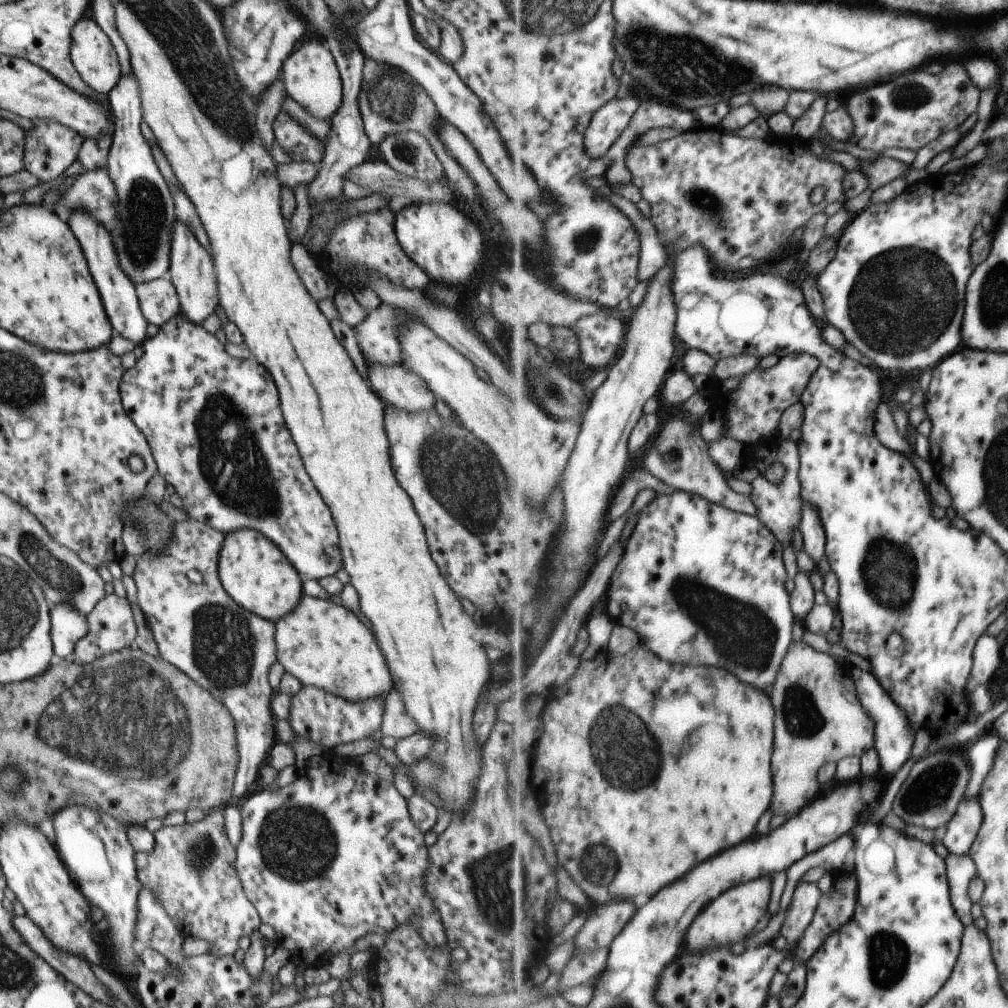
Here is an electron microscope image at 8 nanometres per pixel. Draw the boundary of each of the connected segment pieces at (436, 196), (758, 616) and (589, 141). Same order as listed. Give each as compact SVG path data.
M383 161L378 162L363 162L353 168L350 168L344 175L342 180L352 182L356 186L361 186L368 193L384 192L389 195L389 204L387 207L389 210L397 216L401 208L409 206L411 200L415 198L422 198L422 201L440 201L447 203L451 200L454 193L453 189L449 187L449 184L443 180L435 180L435 182L423 182L423 180L417 180L417 178L405 177L398 172L395 172L391 167L387 166Z
M670 489L663 494L657 493L655 498L638 515L636 527L626 542L624 556L613 574L611 588L609 588L607 614L611 616L613 622L635 630L640 635L641 642L663 660L687 664L687 654L689 654L689 662L693 662L697 658L697 664L721 666L728 672L734 673L735 676L739 676L739 680L745 684L751 684L763 692L766 687L773 688L777 683L777 676L781 672L781 664L783 664L785 656L789 654L789 648L793 648L795 644L793 642L793 624L797 621L792 610L792 596L785 588L788 579L785 562L783 562L784 546L776 538L776 535L761 522L757 515L734 511L723 505L709 502L701 495L679 489Z
M626 95L624 98L614 98L597 110L588 133L585 134L585 148L591 158L603 158L617 138L633 125L634 116L643 103L635 96Z

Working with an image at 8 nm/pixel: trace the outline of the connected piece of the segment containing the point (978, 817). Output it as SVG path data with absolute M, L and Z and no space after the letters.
M979 800L961 801L957 814L946 826L945 834L942 838L943 844L949 849L951 854L969 855L969 851L977 836L979 836L984 821L984 810L979 806Z

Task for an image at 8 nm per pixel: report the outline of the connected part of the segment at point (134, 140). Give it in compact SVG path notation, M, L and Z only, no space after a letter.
M131 71L120 76L107 98L112 111L113 132L106 170L115 190L115 220L106 229L123 274L133 285L143 284L167 275L169 244L176 220L173 196L159 174L147 141L140 134L140 102L137 82Z

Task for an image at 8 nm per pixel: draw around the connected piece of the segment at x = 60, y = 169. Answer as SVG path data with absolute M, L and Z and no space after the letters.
M37 118L31 122L31 129L23 130L21 164L23 164L23 169L26 172L39 180L39 183L48 183L65 172L67 167L76 161L80 145L84 139L77 132L73 132L71 128L67 128L55 120L39 120Z

